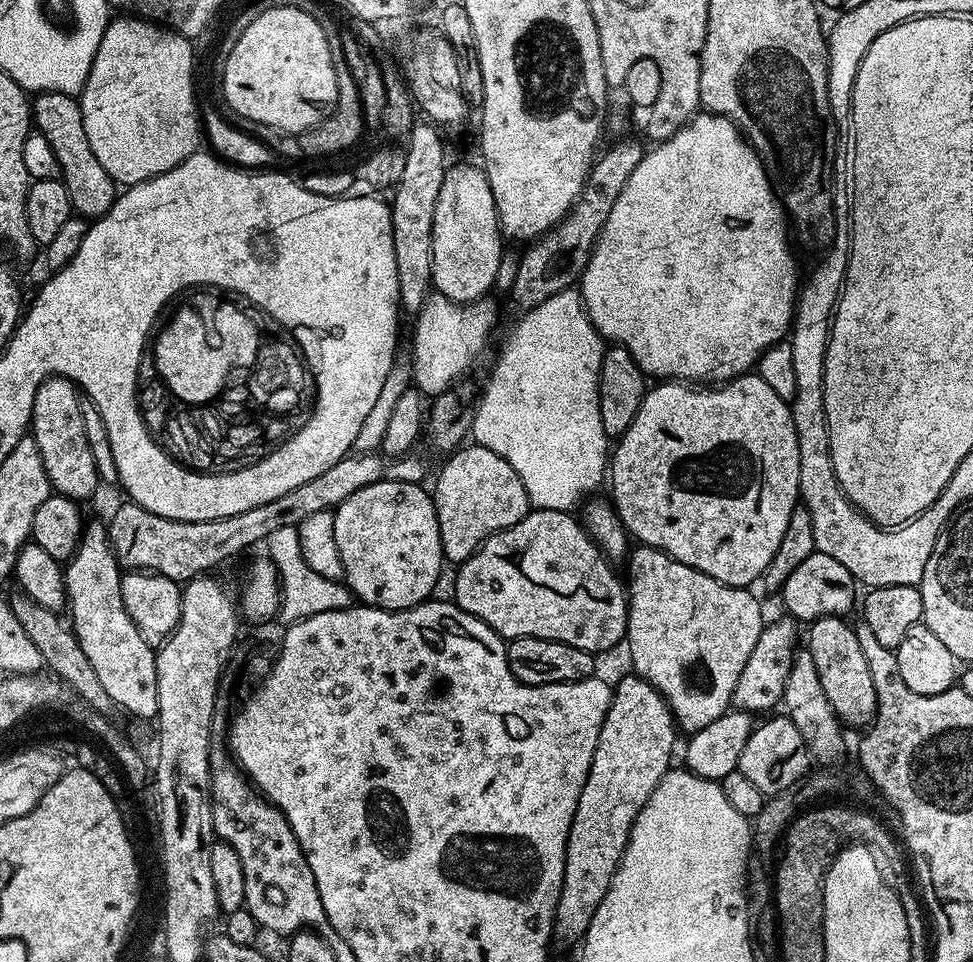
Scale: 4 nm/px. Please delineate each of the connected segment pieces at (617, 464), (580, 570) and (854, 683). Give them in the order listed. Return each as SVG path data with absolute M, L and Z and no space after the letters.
M755 374L738 376L734 380L716 386L693 386L688 382L656 382L649 387L642 398L642 406L638 406L638 414L634 414L634 422L630 422L630 430L615 441L610 452L610 499L613 508L620 515L620 521L628 529L629 537L636 536L641 545L662 550L667 556L673 556L678 562L706 574L732 588L748 588L763 577L766 566L770 566L770 558L778 551L782 543L782 534L786 534L786 526L790 522L790 514L798 506L800 500L800 463L798 462L798 434L794 430L794 418L789 401L778 398L766 382Z
M538 508L529 510L514 526L510 526L501 532L496 532L473 556L466 558L455 569L456 596L454 596L454 603L466 614L478 618L483 624L495 630L502 638L507 638L508 640L516 640L519 636L546 638L547 640L566 642L578 650L593 654L601 654L600 652L606 651L607 648L614 647L619 640L621 643L625 639L628 630L628 596L626 595L625 585L622 583L621 577L620 580L616 577L616 572L612 569L615 567L610 563L608 557L600 551L596 541L584 531L583 523L577 517L575 520L574 517L575 515L572 512Z
M839 616L811 621L806 652L813 658L822 690L839 719L863 725L876 710L874 682L870 678L870 666L862 655L860 636L846 621Z

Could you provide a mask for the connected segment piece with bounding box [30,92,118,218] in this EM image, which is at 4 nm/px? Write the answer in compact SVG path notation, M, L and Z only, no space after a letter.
M42 92L31 101L35 131L41 132L50 142L50 150L58 157L58 166L66 190L70 194L73 213L85 218L99 218L111 210L118 195L116 181L102 170L102 162L94 158L90 150L90 138L86 138L86 126L82 126L82 110L76 96L61 92Z

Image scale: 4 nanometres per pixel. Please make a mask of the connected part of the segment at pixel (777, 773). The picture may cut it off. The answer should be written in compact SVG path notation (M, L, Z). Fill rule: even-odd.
M780 714L780 716L772 716L772 717L771 716L772 715L769 715L767 718L764 718L764 719L769 718L769 720L764 720L761 722L761 724L759 721L759 723L757 723L755 725L755 727L753 727L752 733L750 734L747 742L745 743L745 749L742 750L742 754L741 754L741 758L740 758L740 762L739 762L739 767L738 767L740 772L742 774L744 774L746 776L746 778L748 778L750 780L750 782L752 782L754 784L754 786L756 786L758 788L758 790L764 794L765 797L768 797L768 798L772 798L772 797L775 797L777 795L776 788L788 788L791 786L791 784L798 783L799 780L802 779L804 775L805 775L804 776L804 779L805 779L805 777L807 777L809 775L809 772L810 772L810 767L808 768L808 762L810 763L810 755L808 753L807 746L803 742L802 734L799 732L798 726L796 726L794 724L794 722L792 722L788 718L787 715Z

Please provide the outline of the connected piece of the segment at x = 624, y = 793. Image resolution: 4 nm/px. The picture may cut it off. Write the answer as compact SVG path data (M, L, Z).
M635 674L624 676L615 681L612 693L612 705L600 727L596 739L596 749L592 752L588 777L584 780L584 789L580 797L574 800L574 811L571 813L572 825L566 831L564 846L564 870L559 883L560 895L556 898L556 918L554 928L564 936L583 937L590 926L602 898L606 898L608 887L616 877L616 869L620 867L620 858L628 847L628 837L632 835L632 825L636 815L642 811L650 794L658 786L658 782L670 771L668 764L672 760L672 743L676 740L677 729L674 727L672 709L668 707L659 690L647 684Z

